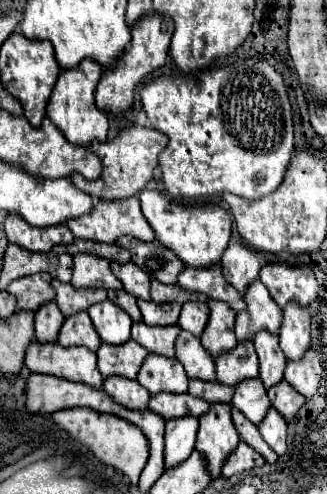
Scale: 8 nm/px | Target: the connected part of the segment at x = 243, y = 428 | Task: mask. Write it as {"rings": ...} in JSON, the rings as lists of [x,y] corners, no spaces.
{"rings":[[[232,407],[232,421],[234,421],[234,427],[236,427],[240,439],[242,439],[246,445],[250,445],[252,449],[256,449],[256,451],[266,459],[266,463],[276,463],[278,455],[266,445],[266,441],[264,441],[262,435],[258,433],[258,427],[252,425],[236,407]]]}

